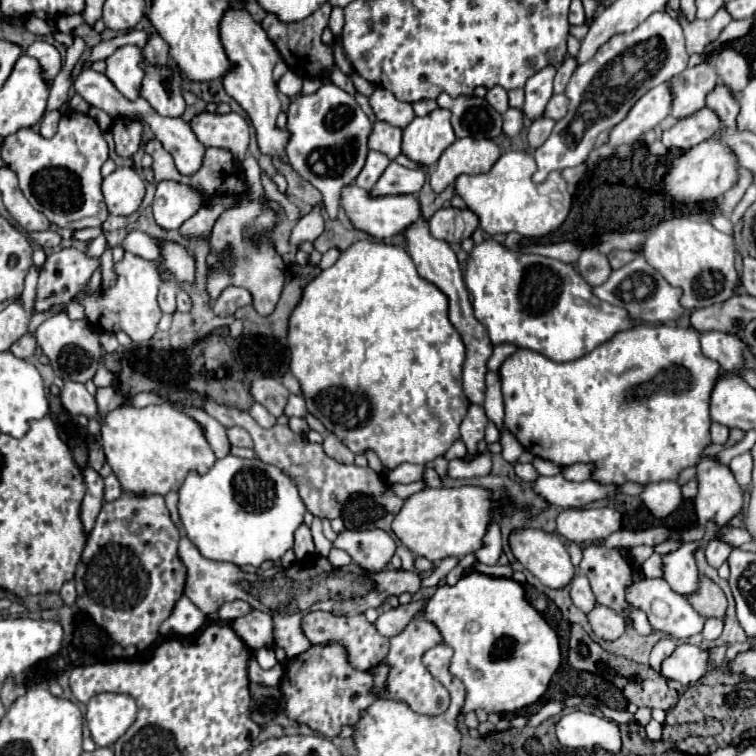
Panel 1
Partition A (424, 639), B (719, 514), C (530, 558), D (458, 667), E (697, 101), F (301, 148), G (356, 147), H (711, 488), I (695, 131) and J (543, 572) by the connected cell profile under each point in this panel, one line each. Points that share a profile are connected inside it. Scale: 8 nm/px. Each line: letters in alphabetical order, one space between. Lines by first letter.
A
B H
C J
D
E
F G
I

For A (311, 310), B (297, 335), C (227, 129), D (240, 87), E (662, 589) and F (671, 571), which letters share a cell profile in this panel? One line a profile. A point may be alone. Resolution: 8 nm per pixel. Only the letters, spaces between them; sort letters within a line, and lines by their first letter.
A B
C
D
E
F

